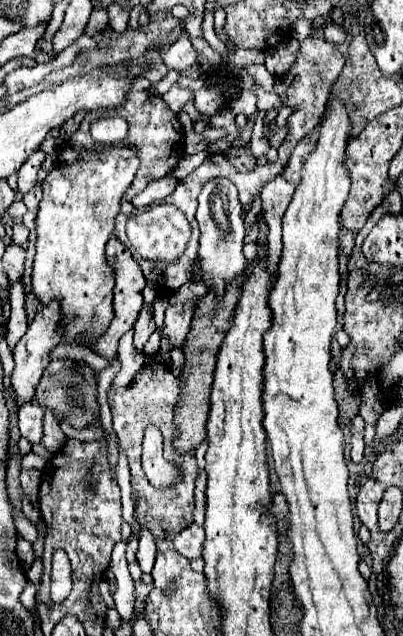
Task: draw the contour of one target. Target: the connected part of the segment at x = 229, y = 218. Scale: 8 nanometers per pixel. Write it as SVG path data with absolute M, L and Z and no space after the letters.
M213 178L209 180L201 194L199 194L199 208L195 214L201 230L199 240L199 266L201 266L201 280L207 284L209 290L215 292L217 298L225 296L225 288L235 282L237 278L245 276L249 260L243 254L243 208L237 198L237 186L229 178Z

